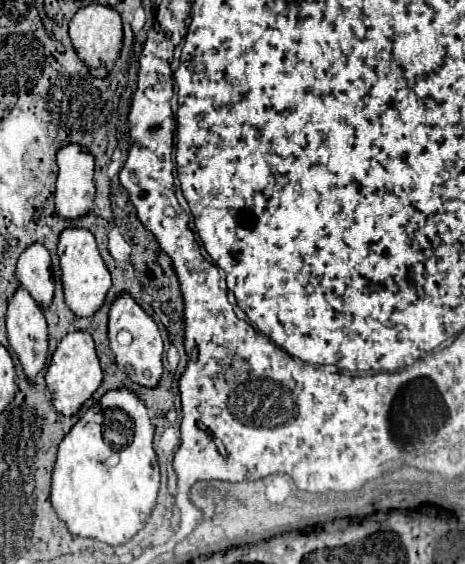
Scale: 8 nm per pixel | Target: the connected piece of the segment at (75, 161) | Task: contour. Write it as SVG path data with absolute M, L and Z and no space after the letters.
M63 145L57 151L57 191L55 191L55 207L57 213L65 219L75 219L81 215L87 215L93 207L95 197L95 185L93 185L93 155L83 149L83 145Z

